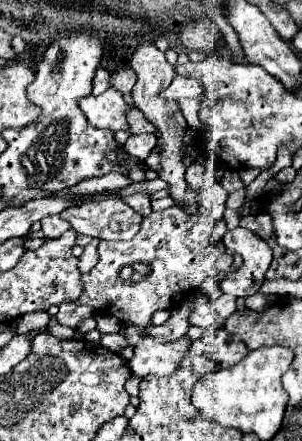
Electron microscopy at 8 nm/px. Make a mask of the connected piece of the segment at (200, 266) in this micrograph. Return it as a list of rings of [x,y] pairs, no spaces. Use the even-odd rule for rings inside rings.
[[[181,207],[153,211],[143,219],[139,233],[131,241],[99,243],[99,263],[81,277],[85,289],[77,303],[145,329],[157,309],[173,309],[199,289],[205,279],[231,267],[233,257],[225,247],[209,243],[213,227],[215,221],[203,209],[195,217],[183,213]],[[123,267],[133,267],[133,275],[123,277]]]

